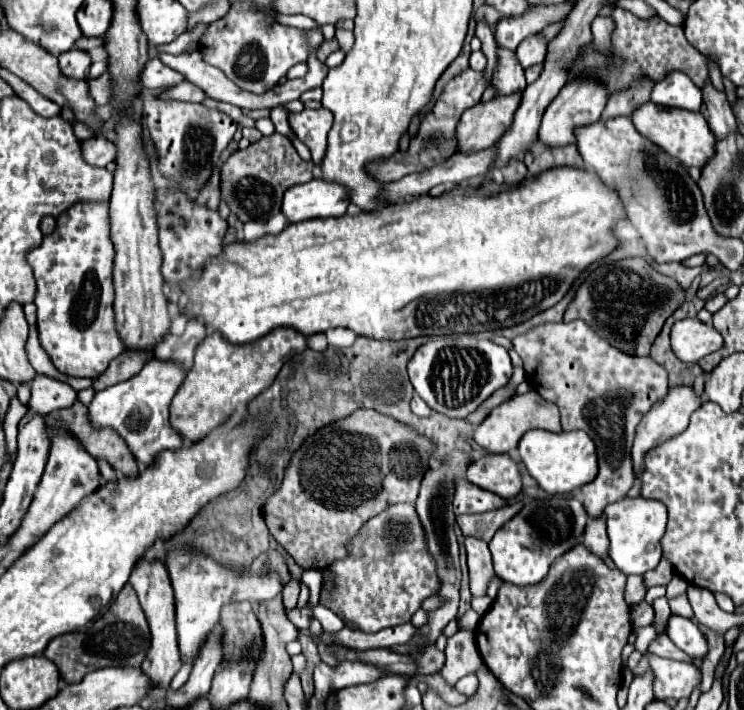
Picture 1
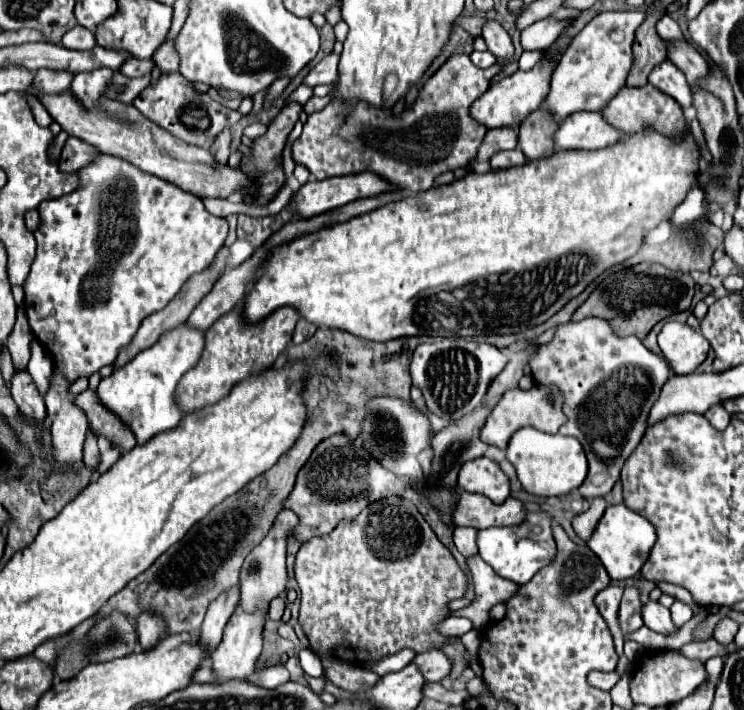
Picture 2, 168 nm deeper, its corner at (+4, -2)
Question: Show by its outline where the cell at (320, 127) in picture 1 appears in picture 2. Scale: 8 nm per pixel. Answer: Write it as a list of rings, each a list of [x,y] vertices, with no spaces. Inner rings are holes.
[[[455,54],[435,72],[435,76],[431,76],[425,82],[415,104],[409,110],[405,110],[399,118],[393,118],[391,110],[377,110],[377,108],[371,108],[361,102],[349,110],[349,106],[343,106],[343,104],[339,104],[339,100],[333,100],[321,112],[307,116],[301,136],[293,142],[293,160],[307,166],[309,172],[317,180],[359,174],[359,172],[373,172],[401,190],[411,190],[411,192],[429,190],[433,186],[435,176],[439,176],[447,170],[465,168],[469,164],[469,160],[475,158],[477,148],[487,130],[469,116],[469,106],[483,92],[487,92],[491,78],[503,66],[505,66],[503,62],[497,62],[491,68],[481,70],[469,60],[467,54]]]

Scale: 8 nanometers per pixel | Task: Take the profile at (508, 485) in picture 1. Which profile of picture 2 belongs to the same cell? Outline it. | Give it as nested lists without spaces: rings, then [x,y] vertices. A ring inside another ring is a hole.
[[[485,456],[463,464],[459,472],[459,488],[485,494],[495,504],[503,504],[503,500],[509,498],[509,478],[497,462]]]

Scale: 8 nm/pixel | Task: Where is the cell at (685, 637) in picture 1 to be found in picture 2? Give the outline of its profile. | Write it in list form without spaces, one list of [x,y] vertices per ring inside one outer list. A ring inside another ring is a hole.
[[[653,600],[643,606],[643,622],[645,622],[647,628],[651,628],[659,634],[665,634],[665,636],[675,634],[679,630],[679,626],[675,626],[673,620],[671,620],[669,608],[665,608],[665,606],[661,606],[659,602],[653,602]]]

